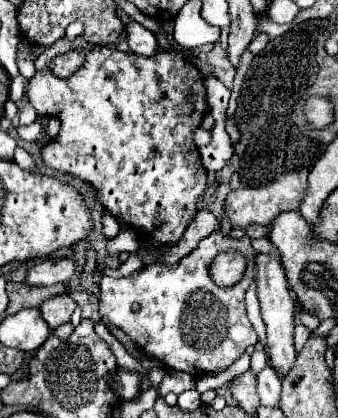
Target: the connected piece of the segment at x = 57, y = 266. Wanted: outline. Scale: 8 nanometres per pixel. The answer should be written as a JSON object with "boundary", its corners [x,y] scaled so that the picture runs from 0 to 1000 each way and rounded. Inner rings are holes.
{"boundary":[[[163,617],[133,622],[86,646],[80,679],[92,684],[151,684],[175,675],[204,675],[222,660],[222,622],[216,617]]]}

